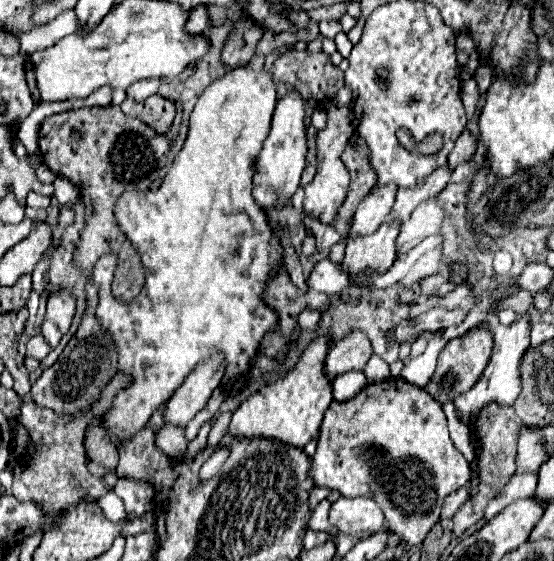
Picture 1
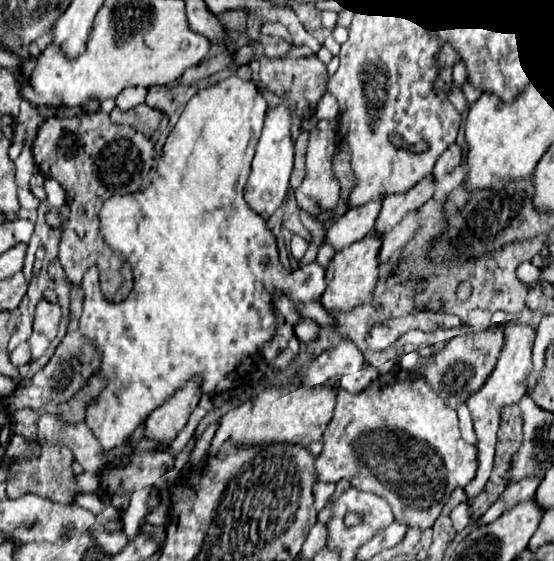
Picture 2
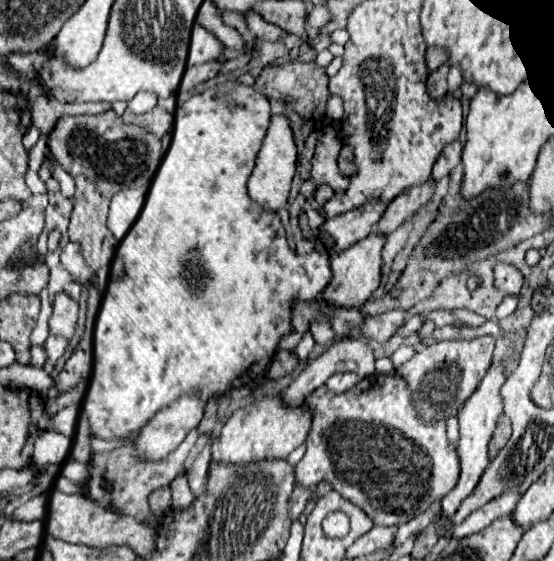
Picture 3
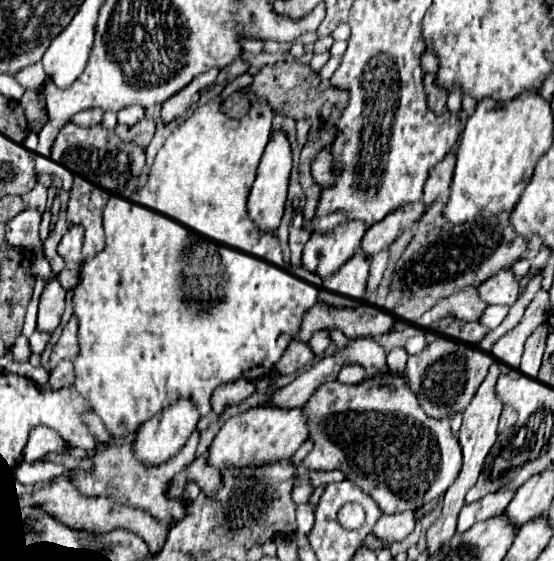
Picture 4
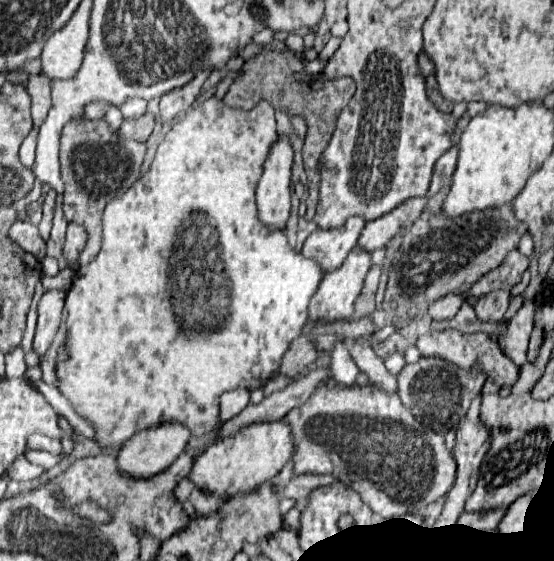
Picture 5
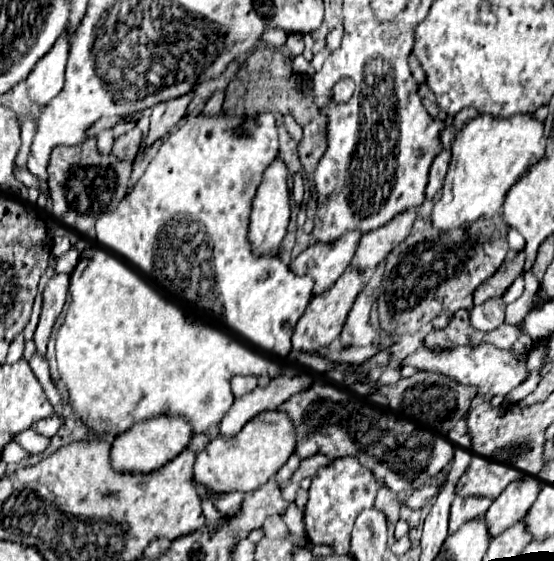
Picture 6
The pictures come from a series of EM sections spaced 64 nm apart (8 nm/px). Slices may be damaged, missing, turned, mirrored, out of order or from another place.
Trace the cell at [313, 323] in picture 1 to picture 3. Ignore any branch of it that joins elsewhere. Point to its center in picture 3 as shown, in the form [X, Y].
[320, 329]

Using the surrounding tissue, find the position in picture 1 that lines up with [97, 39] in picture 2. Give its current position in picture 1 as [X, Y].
[106, 34]

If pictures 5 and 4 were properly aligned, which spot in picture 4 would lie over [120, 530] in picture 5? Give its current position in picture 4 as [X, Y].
[127, 526]

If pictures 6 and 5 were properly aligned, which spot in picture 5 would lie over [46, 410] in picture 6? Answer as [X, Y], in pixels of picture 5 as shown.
[47, 424]

